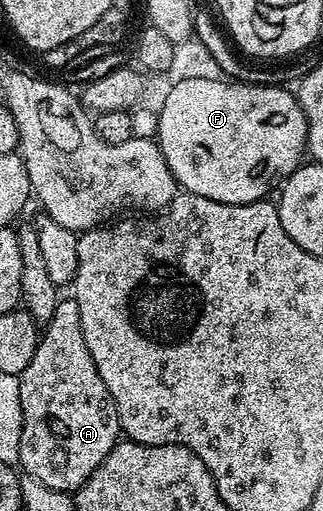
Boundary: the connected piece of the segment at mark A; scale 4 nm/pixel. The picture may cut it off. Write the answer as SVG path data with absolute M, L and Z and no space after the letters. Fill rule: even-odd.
M59 299L56 311L52 313L52 318L41 329L36 354L32 354L32 362L28 362L28 366L18 377L18 385L20 386L20 410L22 411L20 454L18 455L21 471L27 476L38 479L44 486L51 487L52 490L69 494L77 492L78 487L94 473L96 466L100 466L100 462L104 462L104 458L108 458L110 451L119 444L122 424L118 421L118 411L114 405L112 394L108 394L108 386L104 386L104 378L100 378L100 370L96 370L96 362L92 362L92 354L88 354L88 345L84 342L84 330L80 327L80 306L76 306L74 299Z

